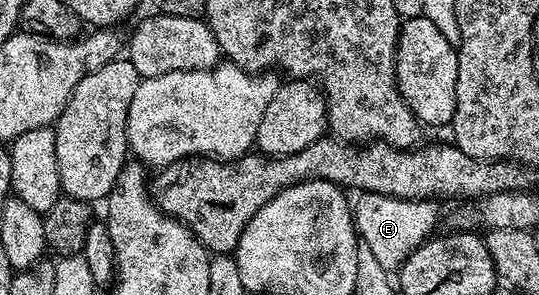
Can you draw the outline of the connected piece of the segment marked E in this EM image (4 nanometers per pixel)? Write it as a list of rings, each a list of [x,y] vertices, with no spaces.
[[[360,193],[354,201],[352,214],[360,241],[372,251],[381,268],[398,271],[411,250],[432,235],[439,218],[438,203],[434,199],[388,198],[384,194]]]

